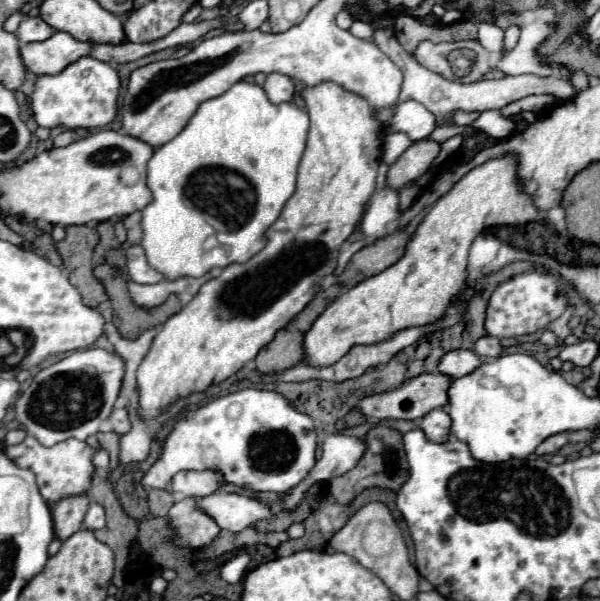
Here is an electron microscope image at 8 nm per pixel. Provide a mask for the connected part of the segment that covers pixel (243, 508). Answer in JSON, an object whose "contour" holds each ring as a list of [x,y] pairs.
{"contour":[[[212,493],[196,499],[196,507],[204,511],[220,529],[242,531],[260,519],[272,515],[272,511],[258,499],[250,499],[238,493]]]}

